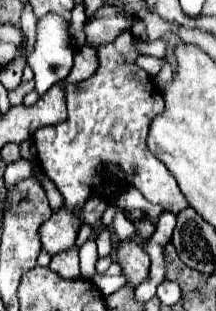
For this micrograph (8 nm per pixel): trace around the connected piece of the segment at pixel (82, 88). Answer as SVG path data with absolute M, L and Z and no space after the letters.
M124 31L118 35L118 39L114 43L102 45L96 49L98 53L98 69L96 73L78 83L78 85L68 85L66 87L66 103L68 103L68 119L60 125L52 125L52 127L40 127L32 139L34 145L38 149L38 163L42 167L42 171L46 171L46 175L56 183L58 191L64 197L64 209L56 211L42 227L40 227L40 237L42 237L42 247L44 251L54 257L58 253L64 253L66 249L74 247L76 241L76 233L80 229L80 219L72 215L72 207L80 207L96 189L100 189L106 181L106 195L114 193L120 185L116 183L116 179L112 175L108 175L108 165L118 165L120 169L126 171L126 183L136 187L150 203L154 205L162 205L164 211L170 211L174 215L178 215L182 209L188 207L186 197L180 193L178 183L174 181L174 177L168 173L168 169L164 169L166 165L160 163L148 149L146 149L146 137L148 137L148 127L150 121L164 111L164 97L160 91L156 91L150 75L146 71L142 71L140 67L134 65L134 59L138 57L136 49L136 39L130 31Z

